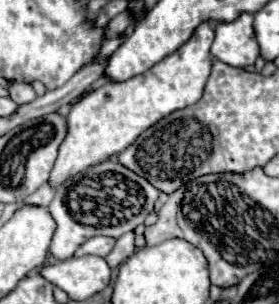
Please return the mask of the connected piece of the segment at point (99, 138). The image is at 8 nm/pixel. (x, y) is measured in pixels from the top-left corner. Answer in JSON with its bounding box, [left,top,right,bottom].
[47,23,213,189]

